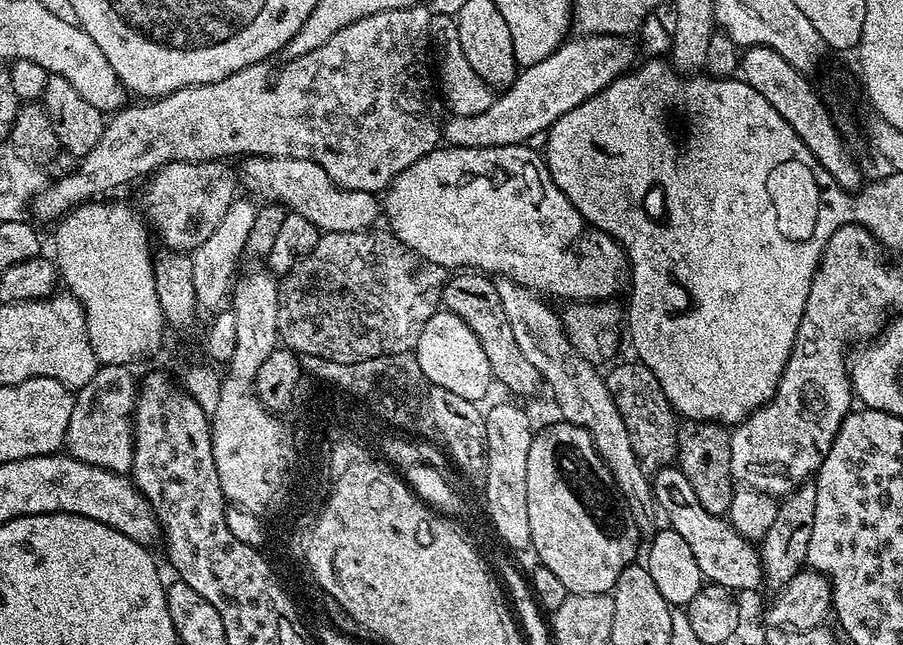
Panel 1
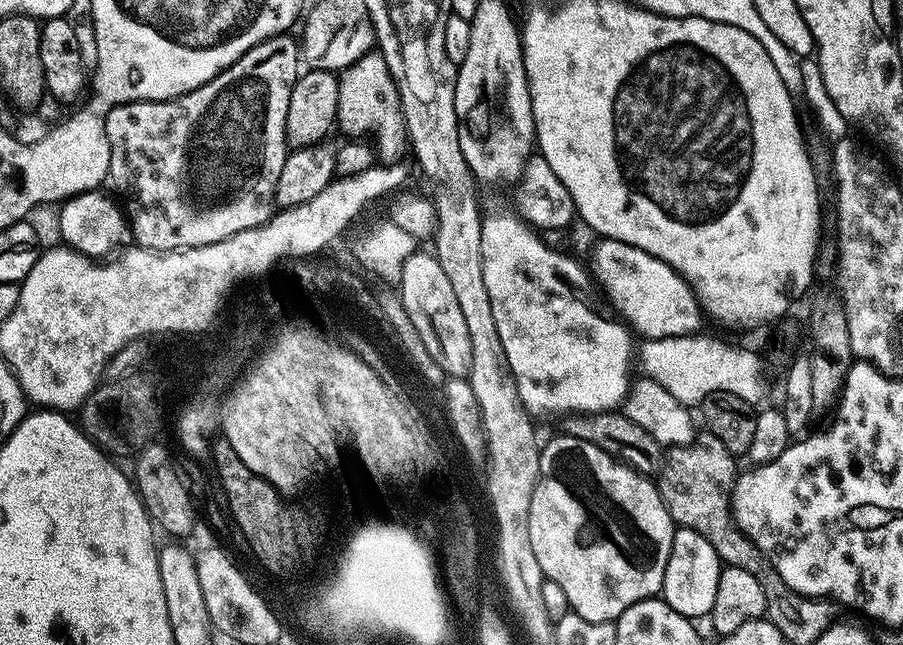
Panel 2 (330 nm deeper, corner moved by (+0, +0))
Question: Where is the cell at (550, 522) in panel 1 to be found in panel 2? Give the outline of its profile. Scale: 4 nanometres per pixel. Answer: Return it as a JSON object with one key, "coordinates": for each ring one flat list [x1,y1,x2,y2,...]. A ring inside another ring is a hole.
{"coordinates":[[561,434,561,436,554,437,548,445,545,443,540,449,540,476,536,480,536,489,532,495,529,510,530,543,538,560,538,566,541,567,543,579,558,582,559,586,562,586,563,593,566,594,569,609,577,612,582,618,586,618,586,622,606,622,607,620,615,622,626,609,634,606,639,600,650,600,661,595,666,562,670,562,670,550,677,525,673,524,672,515,669,514,664,500,660,497,659,487,653,481,651,484,648,480,651,479,645,473,636,471,623,460,617,460,606,450,594,446,594,442,586,442,577,436]]}

